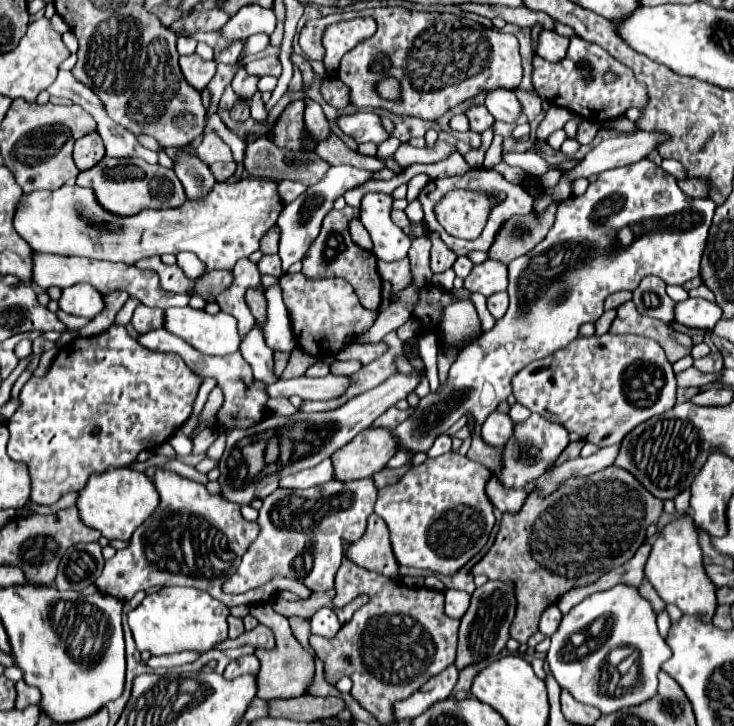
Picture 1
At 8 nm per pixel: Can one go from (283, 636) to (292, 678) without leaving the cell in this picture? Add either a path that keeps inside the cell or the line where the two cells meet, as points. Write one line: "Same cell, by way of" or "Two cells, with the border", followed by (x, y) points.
Same cell, by way of (294, 654)

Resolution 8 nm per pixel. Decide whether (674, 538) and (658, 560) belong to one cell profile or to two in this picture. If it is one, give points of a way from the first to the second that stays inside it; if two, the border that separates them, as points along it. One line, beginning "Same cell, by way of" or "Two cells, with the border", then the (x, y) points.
Same cell, by way of (667, 560)

